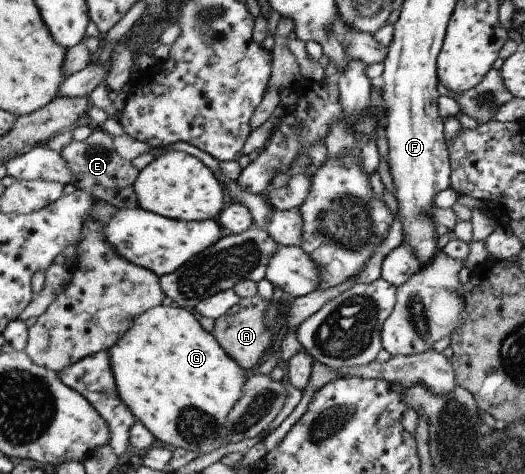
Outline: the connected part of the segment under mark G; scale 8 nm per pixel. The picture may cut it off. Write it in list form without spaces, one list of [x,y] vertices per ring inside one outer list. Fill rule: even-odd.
[[[173,303],[170,306],[161,305],[154,307],[146,311],[143,315],[140,315],[134,322],[134,326],[123,336],[123,339],[120,339],[109,351],[120,396],[138,419],[154,433],[156,439],[165,443],[167,447],[181,447],[181,449],[184,448],[189,451],[195,451],[198,455],[207,455],[207,453],[219,451],[221,446],[227,445],[227,442],[221,436],[217,435],[223,430],[228,415],[244,397],[246,383],[249,381],[252,371],[249,371],[247,368],[244,369],[244,367],[219,343],[216,335],[199,323],[199,317],[195,317],[193,312]]]

